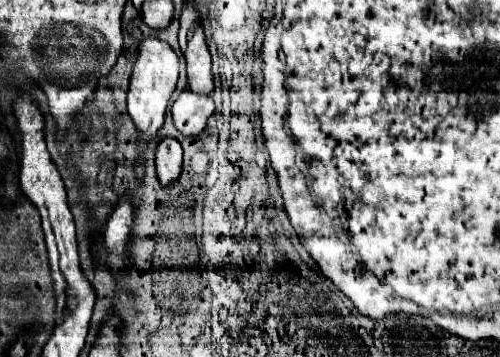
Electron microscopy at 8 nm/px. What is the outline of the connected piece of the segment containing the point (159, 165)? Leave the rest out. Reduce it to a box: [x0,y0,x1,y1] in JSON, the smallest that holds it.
[156,138,182,186]

